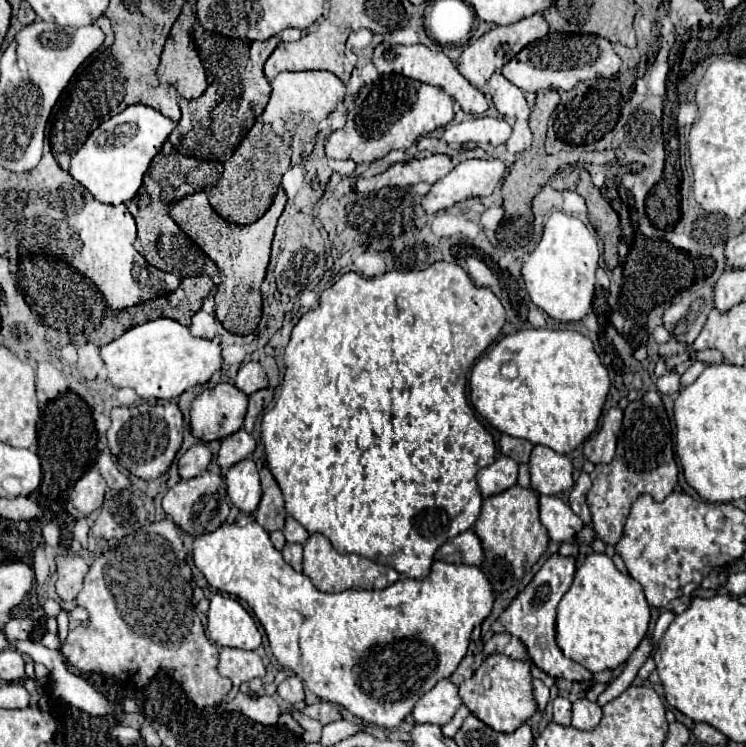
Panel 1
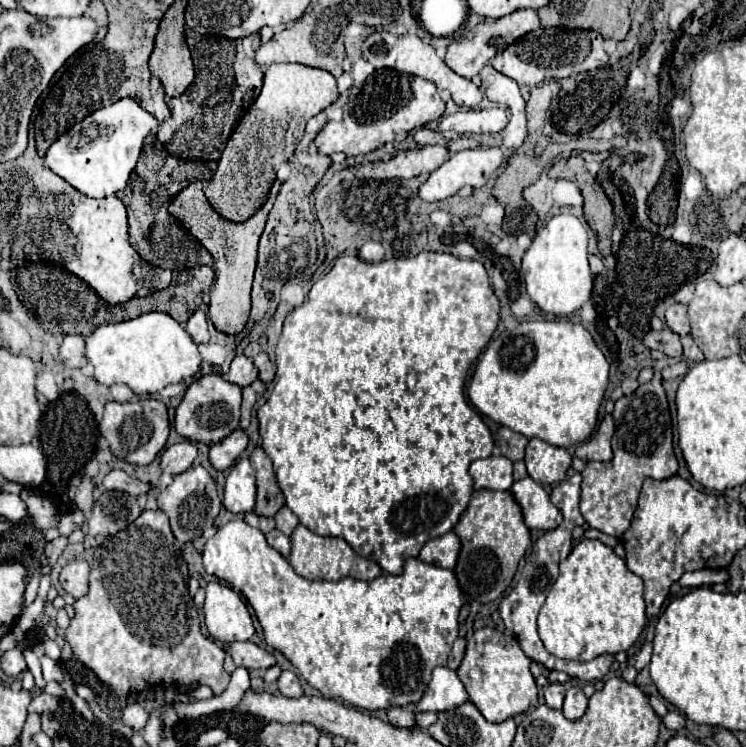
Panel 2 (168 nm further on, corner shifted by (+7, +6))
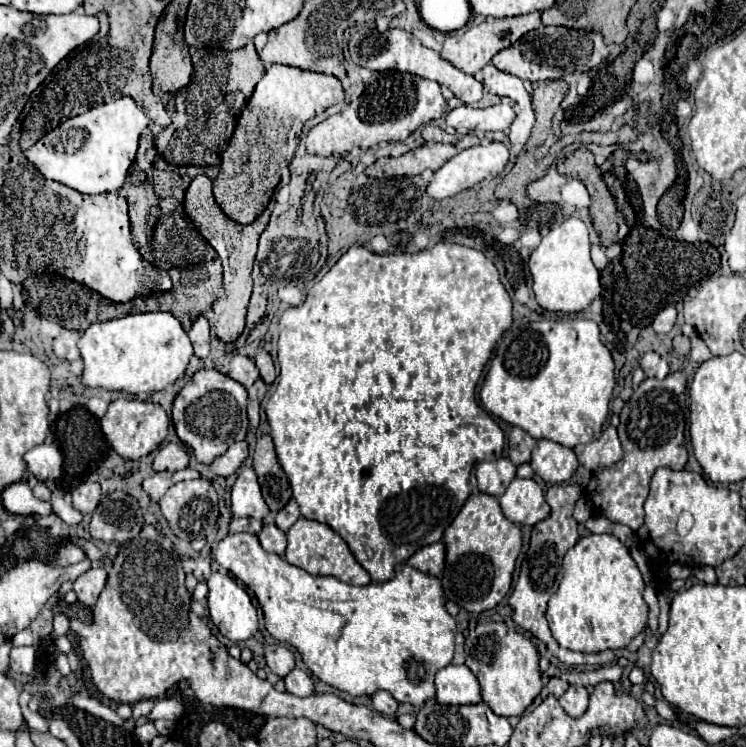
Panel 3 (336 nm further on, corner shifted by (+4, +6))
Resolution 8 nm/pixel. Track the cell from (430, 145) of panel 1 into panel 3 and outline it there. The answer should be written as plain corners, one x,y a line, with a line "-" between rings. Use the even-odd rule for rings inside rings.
424,126
422,138
426,142
448,142
448,144
456,144
458,142
458,138
454,138
452,134
448,134
446,130
436,128
436,126

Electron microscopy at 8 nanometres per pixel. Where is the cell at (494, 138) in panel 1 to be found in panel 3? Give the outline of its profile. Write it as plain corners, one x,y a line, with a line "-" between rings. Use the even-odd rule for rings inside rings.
502,102
490,108
472,108
462,104
460,108
452,110
446,116
446,124
452,128
464,128
464,130
508,130
514,120
514,110
510,104

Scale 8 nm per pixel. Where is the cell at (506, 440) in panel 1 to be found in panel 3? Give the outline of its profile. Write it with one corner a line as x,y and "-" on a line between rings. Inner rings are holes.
512,428
508,434
508,458
520,466
524,462
530,462
530,452
534,448
536,440
526,434
522,428

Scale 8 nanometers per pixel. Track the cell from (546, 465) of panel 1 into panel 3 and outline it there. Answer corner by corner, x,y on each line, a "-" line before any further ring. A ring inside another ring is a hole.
538,440
532,450
530,466
546,484
562,484
576,472
578,460
572,448
552,440

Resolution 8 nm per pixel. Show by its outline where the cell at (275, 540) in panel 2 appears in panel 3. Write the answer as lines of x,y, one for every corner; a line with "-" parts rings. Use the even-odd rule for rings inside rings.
266,524
262,528
262,532
258,534
260,538
260,544
264,550
268,552
274,552
278,556
284,556
284,550
286,550
286,534
282,530
278,530
274,524

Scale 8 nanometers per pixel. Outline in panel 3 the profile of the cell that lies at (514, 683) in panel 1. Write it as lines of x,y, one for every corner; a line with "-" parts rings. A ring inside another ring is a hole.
504,622
478,624
466,638
466,666
478,678
482,700
492,708
494,714
510,718
522,716
522,712
534,702
542,690
538,650
520,632
510,630
-
510,642
518,642
518,648

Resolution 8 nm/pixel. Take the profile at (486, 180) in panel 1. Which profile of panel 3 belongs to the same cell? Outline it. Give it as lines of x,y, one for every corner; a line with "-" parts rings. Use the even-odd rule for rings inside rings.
492,142
488,146
472,146
468,150
462,150
460,154
456,154
454,158
450,158
440,170
434,172
432,182
426,188
426,194
434,200
444,200
450,196
460,194
466,188
472,188
476,184
480,184
482,180
490,180
496,178
504,166
508,162
508,148
502,142

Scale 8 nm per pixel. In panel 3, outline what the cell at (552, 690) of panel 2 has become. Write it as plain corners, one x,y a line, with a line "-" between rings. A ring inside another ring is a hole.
550,678
550,682
548,682
548,686
546,686
546,688
550,690
550,694
552,694
552,696
560,698
560,696
568,690
568,682
566,682
564,678

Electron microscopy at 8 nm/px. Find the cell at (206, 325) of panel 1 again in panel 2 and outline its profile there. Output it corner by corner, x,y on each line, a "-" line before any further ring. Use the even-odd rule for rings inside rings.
197,310
197,312
189,318
189,322
187,322
187,332
189,332
189,336
191,336
191,340
193,340
195,344
209,342
207,316
205,316
201,310

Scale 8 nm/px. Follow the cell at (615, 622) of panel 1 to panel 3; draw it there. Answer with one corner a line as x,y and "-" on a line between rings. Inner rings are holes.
584,536
564,556
564,580
546,610
550,632
562,648
582,654
626,648
646,628
648,606
642,592
642,574
628,548
616,536

